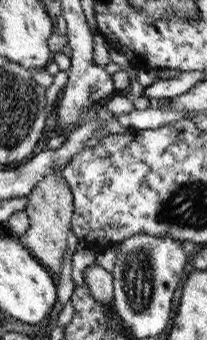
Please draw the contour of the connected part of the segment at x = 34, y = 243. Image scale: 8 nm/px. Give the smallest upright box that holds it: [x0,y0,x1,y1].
[20,170,72,277]

